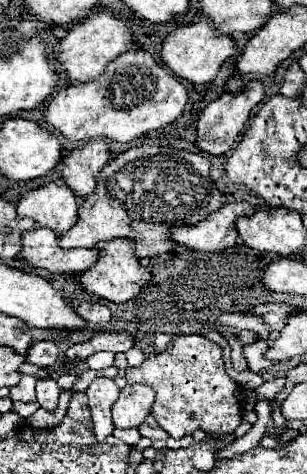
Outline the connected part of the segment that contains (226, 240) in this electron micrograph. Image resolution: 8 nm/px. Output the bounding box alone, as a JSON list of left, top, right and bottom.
[172,202,254,252]

